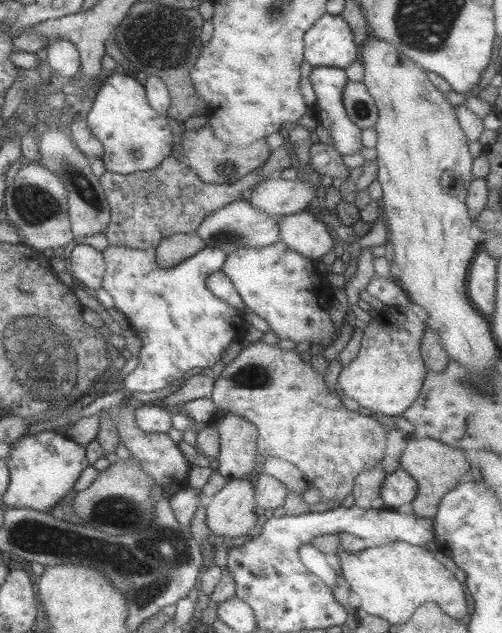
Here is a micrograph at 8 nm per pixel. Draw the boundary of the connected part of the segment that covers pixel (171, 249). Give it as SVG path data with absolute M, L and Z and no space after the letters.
M176 233L164 237L155 248L156 263L165 269L176 266L206 246L204 239L195 233Z

